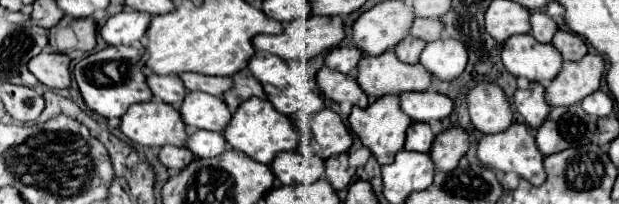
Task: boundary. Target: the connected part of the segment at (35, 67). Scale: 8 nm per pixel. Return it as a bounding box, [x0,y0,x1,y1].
[28,51,72,89]

